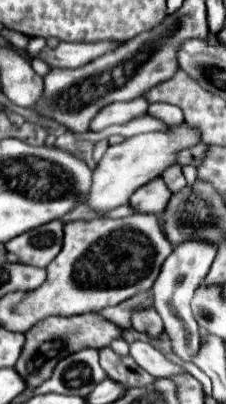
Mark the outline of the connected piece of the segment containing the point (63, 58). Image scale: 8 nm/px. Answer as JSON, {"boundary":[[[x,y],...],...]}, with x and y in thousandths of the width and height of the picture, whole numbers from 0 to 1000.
{"boundary":[[[460,99],[460,104],[398,104],[398,109],[283,109],[265,104],[248,114],[248,124],[195,119],[177,129],[177,144],[221,158],[221,163],[257,163],[257,168],[354,168],[460,134],[478,134],[487,124],[513,124],[540,104],[513,99]]]}

